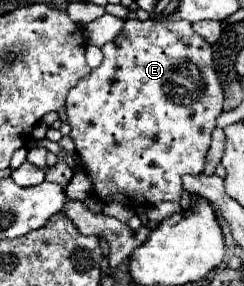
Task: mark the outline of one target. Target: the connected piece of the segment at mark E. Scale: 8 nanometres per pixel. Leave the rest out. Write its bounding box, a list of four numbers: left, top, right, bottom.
[66,20,222,208]

